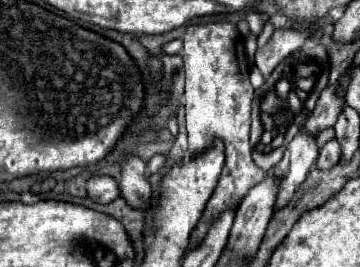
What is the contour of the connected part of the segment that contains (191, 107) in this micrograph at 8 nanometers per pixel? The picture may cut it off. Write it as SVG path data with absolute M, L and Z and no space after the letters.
M209 22L209 24L191 24L183 34L185 60L185 112L187 112L187 132L189 132L189 154L203 152L213 138L223 140L225 144L225 166L219 178L219 184L207 202L203 218L191 236L191 248L205 236L209 224L223 210L237 206L237 198L243 198L249 188L257 182L263 182L265 172L253 166L251 146L249 146L249 126L251 126L251 100L253 86L249 82L249 64L245 60L243 36L239 34L233 22Z

